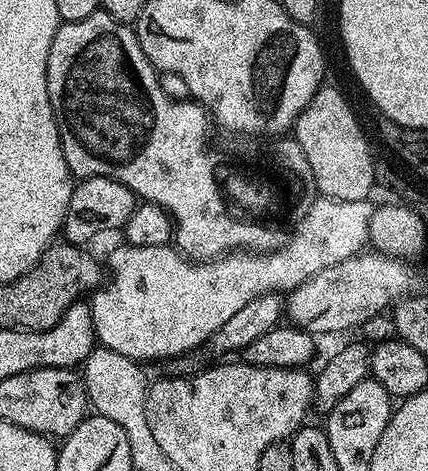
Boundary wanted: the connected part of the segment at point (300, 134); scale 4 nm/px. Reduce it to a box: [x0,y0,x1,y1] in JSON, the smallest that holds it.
[294,87,376,201]

